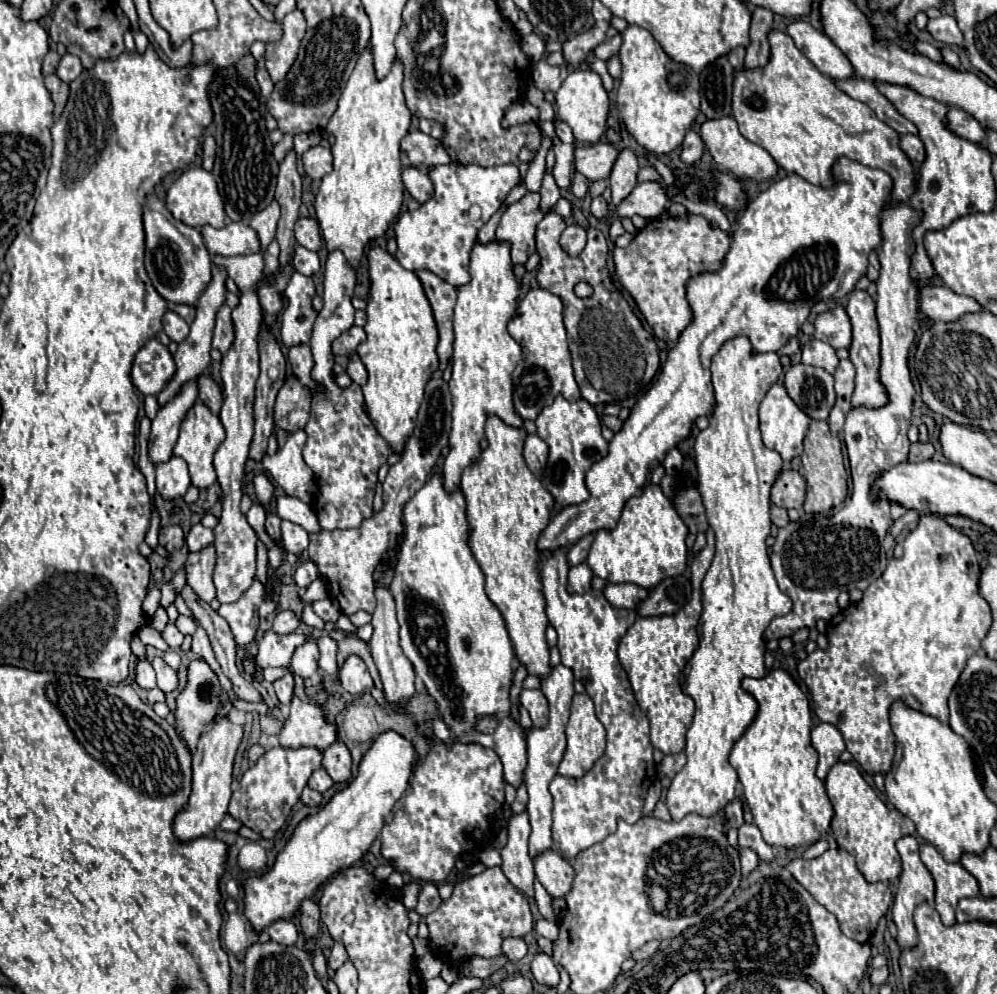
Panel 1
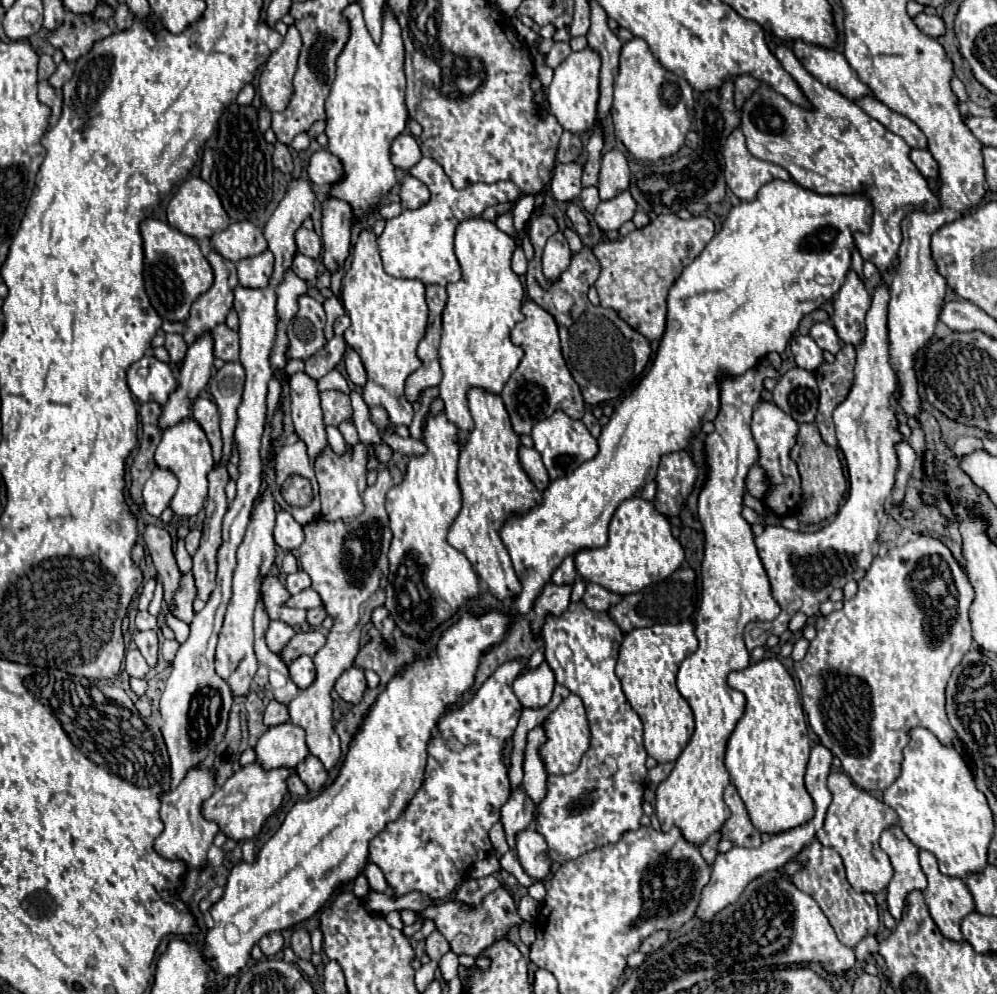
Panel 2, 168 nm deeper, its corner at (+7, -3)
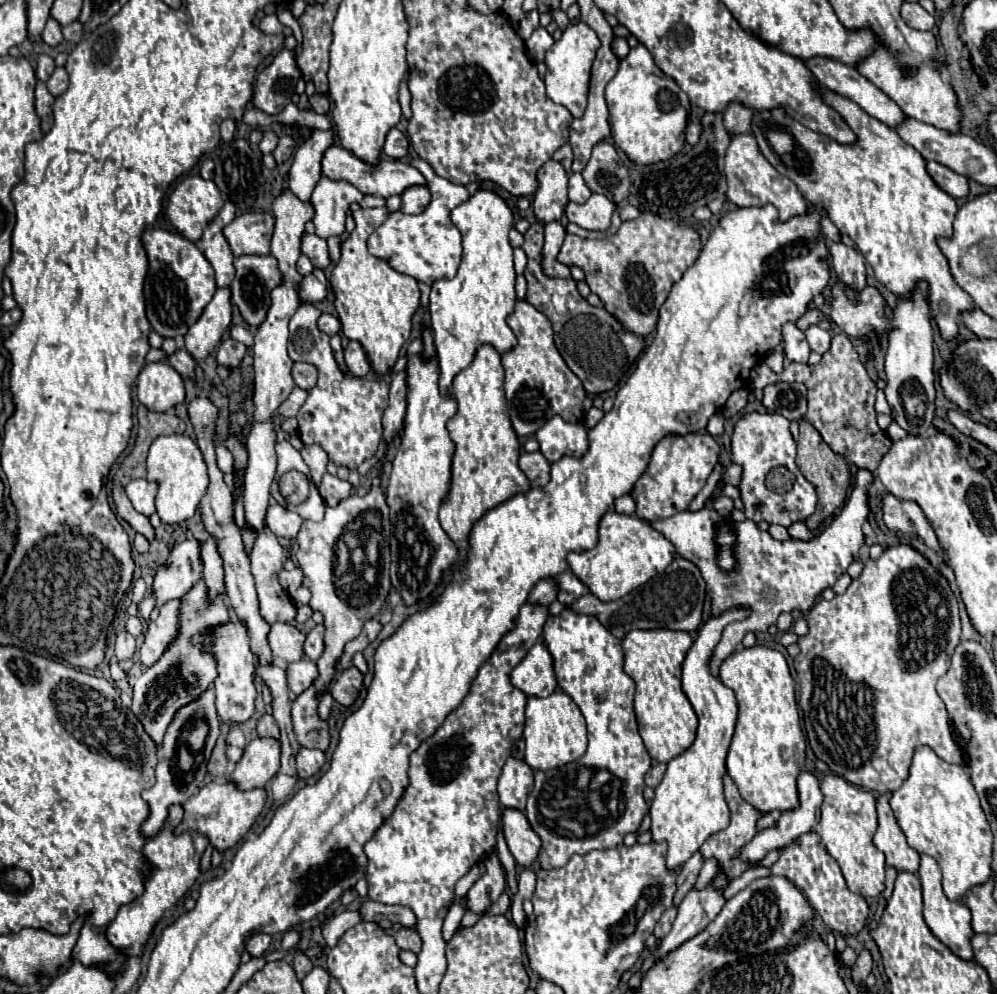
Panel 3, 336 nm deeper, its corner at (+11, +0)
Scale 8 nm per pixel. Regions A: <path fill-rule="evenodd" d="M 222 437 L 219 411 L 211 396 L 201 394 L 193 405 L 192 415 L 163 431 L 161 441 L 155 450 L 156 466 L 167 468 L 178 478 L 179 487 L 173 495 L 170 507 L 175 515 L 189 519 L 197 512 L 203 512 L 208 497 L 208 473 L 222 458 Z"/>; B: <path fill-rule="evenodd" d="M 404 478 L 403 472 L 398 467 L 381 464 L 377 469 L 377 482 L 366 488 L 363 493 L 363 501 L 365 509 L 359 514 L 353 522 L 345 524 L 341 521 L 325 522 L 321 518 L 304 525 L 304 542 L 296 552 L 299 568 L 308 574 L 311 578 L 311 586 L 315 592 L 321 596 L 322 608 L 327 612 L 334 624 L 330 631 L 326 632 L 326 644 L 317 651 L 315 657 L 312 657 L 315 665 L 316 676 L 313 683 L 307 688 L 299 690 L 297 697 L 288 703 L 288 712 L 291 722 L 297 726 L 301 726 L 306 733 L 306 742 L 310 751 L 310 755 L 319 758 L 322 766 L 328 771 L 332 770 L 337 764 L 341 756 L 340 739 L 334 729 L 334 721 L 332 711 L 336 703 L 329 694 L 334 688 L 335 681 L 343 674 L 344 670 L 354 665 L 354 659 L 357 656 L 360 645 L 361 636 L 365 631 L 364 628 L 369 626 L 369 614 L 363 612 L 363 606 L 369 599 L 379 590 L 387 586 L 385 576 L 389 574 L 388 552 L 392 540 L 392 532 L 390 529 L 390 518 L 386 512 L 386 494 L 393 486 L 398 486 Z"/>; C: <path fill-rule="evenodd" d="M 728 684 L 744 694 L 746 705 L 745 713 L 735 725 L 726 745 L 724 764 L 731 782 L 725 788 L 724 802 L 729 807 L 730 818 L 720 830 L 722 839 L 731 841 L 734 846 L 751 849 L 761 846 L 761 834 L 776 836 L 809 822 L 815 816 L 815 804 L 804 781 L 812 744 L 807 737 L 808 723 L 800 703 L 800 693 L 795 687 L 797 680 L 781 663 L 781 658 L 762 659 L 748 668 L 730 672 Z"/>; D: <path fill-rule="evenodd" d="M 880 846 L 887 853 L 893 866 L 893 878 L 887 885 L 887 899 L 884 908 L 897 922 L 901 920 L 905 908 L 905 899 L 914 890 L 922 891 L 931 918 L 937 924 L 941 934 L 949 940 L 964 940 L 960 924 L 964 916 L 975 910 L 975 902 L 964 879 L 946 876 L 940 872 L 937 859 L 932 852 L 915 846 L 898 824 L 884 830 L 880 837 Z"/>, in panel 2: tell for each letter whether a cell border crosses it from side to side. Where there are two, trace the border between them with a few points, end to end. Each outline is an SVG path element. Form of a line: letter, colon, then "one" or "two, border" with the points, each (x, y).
A: two, border (190, 416), (198, 423), (206, 435), (214, 464)
B: one
C: two, border (731, 781), (752, 825), (761, 833)
D: two, border (920, 849), (918, 851), (919, 865), (927, 882), (924, 891)

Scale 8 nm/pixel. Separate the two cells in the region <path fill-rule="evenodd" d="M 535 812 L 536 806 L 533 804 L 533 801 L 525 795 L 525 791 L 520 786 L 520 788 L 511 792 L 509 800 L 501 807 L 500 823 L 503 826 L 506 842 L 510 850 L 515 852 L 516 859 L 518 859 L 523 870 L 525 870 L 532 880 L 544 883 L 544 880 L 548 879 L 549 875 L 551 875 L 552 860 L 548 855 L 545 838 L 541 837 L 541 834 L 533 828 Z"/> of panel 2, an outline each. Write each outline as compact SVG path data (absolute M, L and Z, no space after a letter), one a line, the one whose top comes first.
M520 788L511 792L507 803L501 807L500 823L503 826L506 842L512 851L516 851L517 836L520 832L533 828L536 806Z
M534 828L524 830L517 836L515 855L532 880L544 883L551 875L552 860L548 855L545 838Z

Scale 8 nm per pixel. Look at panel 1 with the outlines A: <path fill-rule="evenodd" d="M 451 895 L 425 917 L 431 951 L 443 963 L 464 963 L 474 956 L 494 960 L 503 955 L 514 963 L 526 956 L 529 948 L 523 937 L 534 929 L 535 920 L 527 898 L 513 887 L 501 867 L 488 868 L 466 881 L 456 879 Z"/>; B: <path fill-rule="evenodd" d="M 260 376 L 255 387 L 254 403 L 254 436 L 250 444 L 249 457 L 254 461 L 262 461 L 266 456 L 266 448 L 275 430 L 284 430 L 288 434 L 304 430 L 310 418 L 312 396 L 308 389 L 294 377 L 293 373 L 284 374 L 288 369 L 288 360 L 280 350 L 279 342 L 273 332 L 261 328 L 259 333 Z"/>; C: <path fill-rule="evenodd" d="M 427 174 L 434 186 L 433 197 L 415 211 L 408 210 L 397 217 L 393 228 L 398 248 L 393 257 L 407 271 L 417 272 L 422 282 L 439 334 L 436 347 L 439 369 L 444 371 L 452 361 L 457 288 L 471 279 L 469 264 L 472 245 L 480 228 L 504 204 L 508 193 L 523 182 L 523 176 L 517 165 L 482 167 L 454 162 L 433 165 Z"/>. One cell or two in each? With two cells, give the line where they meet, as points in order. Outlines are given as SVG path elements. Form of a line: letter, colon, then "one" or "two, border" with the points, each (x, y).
A: two, border (522, 938), (507, 936), (501, 943), (501, 950), (504, 954)
B: two, border (287, 376), (276, 393), (272, 413), (275, 429)
C: two, border (417, 272), (420, 269), (428, 269), (456, 288)

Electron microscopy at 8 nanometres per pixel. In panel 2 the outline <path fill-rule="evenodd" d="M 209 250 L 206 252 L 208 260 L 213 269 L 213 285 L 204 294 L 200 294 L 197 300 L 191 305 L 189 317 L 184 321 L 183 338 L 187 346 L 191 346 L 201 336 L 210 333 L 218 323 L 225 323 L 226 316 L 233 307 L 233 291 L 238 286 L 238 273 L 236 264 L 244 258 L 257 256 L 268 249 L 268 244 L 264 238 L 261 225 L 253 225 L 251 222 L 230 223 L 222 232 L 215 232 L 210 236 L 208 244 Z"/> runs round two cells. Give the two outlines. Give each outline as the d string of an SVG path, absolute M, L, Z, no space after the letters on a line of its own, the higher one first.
M231 222L222 232L212 234L209 243L209 248L235 264L268 249L262 226L251 222Z
M209 248L206 252L213 269L213 285L204 294L200 294L191 305L189 317L184 321L183 338L191 346L201 336L210 333L218 323L225 323L226 316L233 307L233 291L238 286L236 264Z

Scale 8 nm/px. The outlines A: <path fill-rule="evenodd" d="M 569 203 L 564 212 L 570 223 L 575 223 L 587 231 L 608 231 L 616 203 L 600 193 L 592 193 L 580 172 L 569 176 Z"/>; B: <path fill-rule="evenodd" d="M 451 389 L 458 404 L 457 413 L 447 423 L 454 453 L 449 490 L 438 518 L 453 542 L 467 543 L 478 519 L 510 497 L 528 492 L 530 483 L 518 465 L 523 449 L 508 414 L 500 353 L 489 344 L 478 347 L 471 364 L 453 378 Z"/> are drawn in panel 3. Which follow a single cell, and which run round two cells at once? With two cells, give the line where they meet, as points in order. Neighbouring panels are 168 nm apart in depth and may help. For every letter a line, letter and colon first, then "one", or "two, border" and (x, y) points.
A: two, border (592, 194), (583, 202), (569, 200)
B: one

